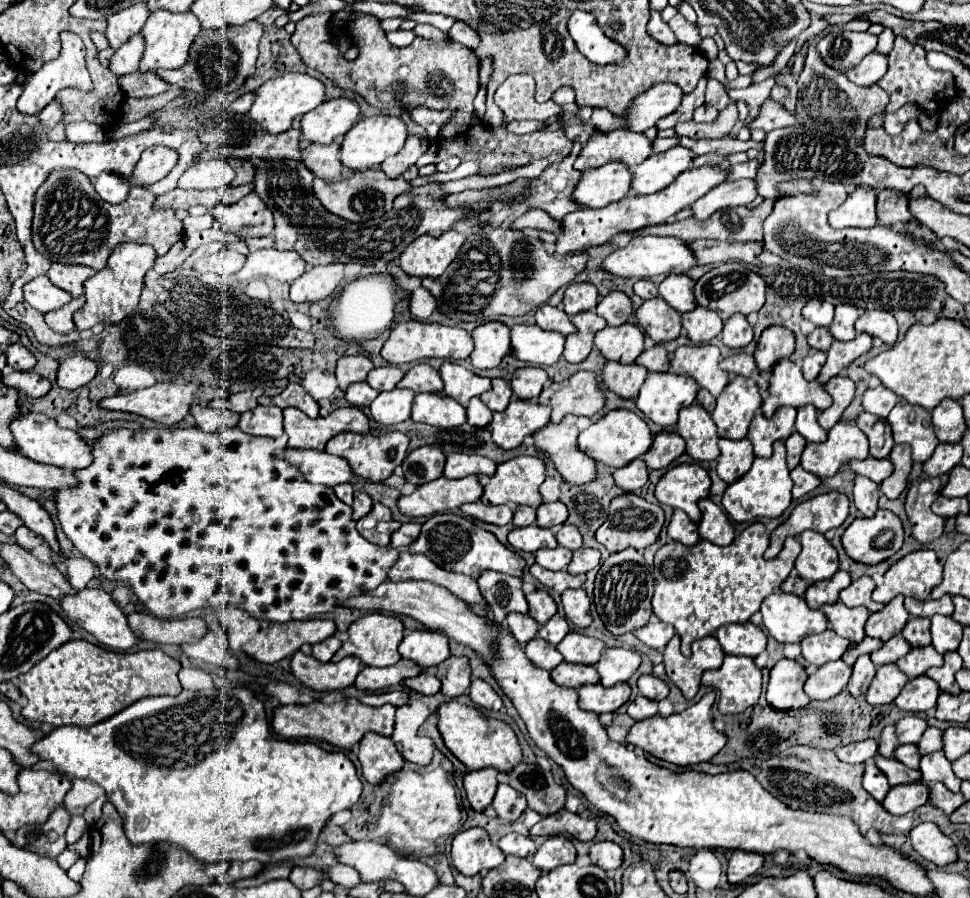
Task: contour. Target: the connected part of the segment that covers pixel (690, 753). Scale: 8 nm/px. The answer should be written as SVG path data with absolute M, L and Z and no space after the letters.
M707 692L697 704L685 708L679 714L671 714L667 718L657 714L653 718L635 722L633 728L629 730L627 742L643 752L649 752L677 766L691 766L691 764L707 762L727 744L727 736L713 726L713 718L711 718L713 702L715 702L715 692Z

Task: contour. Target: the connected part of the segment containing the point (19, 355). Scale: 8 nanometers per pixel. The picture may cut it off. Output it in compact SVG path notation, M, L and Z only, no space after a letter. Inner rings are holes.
M19 342L7 346L5 356L7 356L7 366L13 370L33 370L37 364L35 356Z

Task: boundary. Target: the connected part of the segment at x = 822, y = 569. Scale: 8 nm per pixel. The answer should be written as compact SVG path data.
M805 530L799 534L799 542L803 550L795 560L795 568L803 580L819 582L831 578L839 570L837 550L829 544L823 534Z

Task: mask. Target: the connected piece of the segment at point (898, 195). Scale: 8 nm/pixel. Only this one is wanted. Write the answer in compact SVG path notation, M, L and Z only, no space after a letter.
M885 188L883 192L877 194L877 216L879 222L885 226L893 226L899 222L909 222L911 212L909 212L909 198L905 192Z

